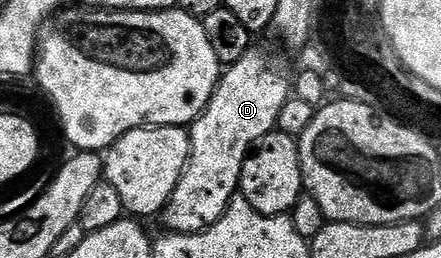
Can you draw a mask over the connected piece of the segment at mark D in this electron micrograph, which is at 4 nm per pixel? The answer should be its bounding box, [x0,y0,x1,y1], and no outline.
[163,50,291,232]

